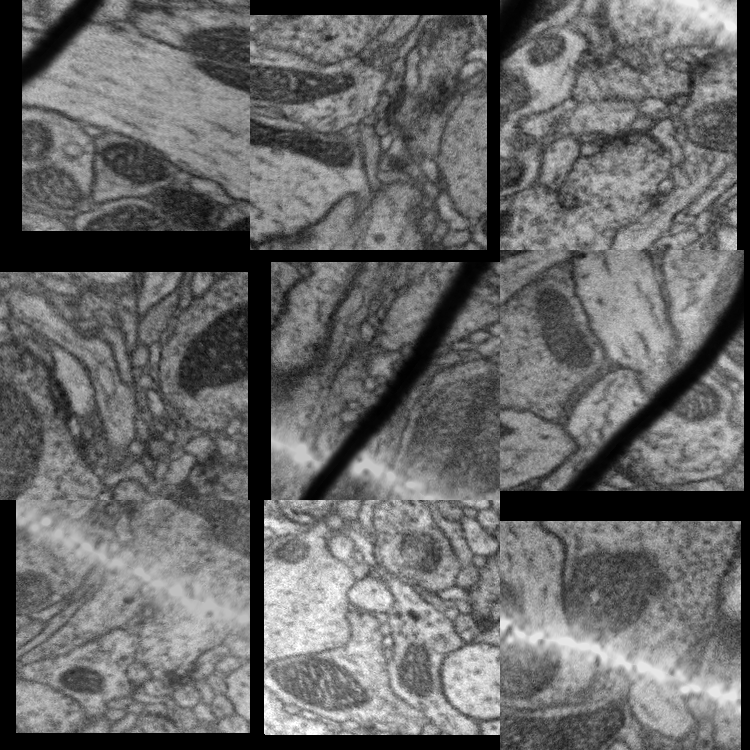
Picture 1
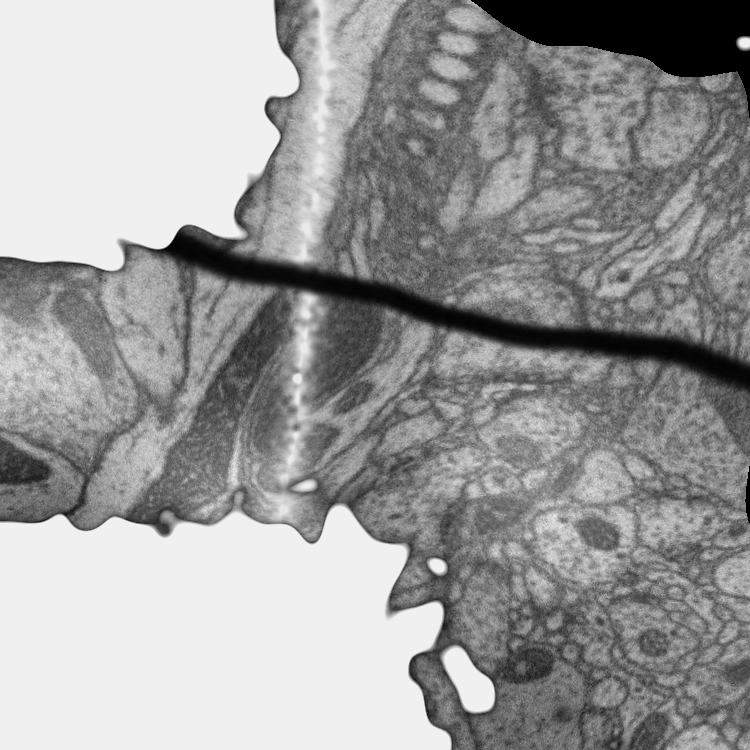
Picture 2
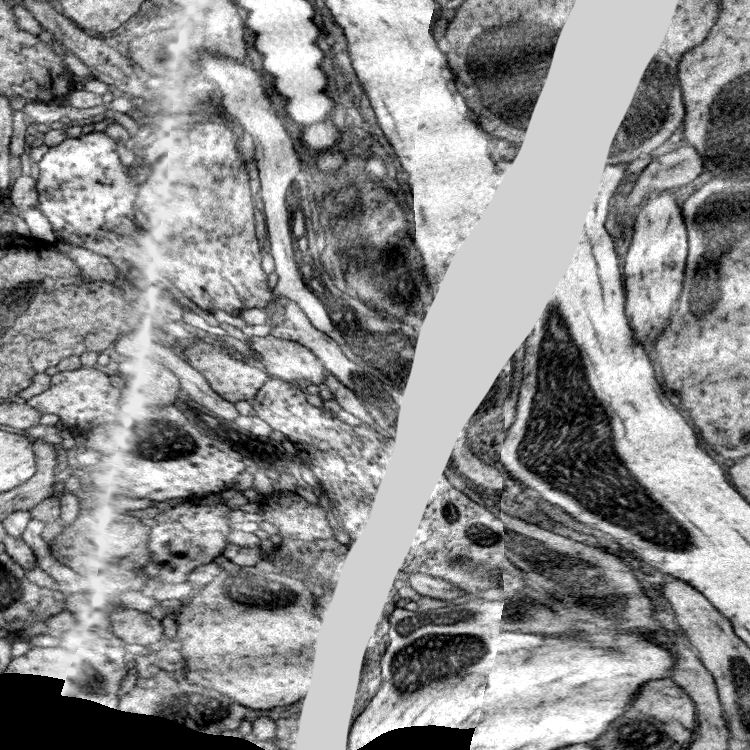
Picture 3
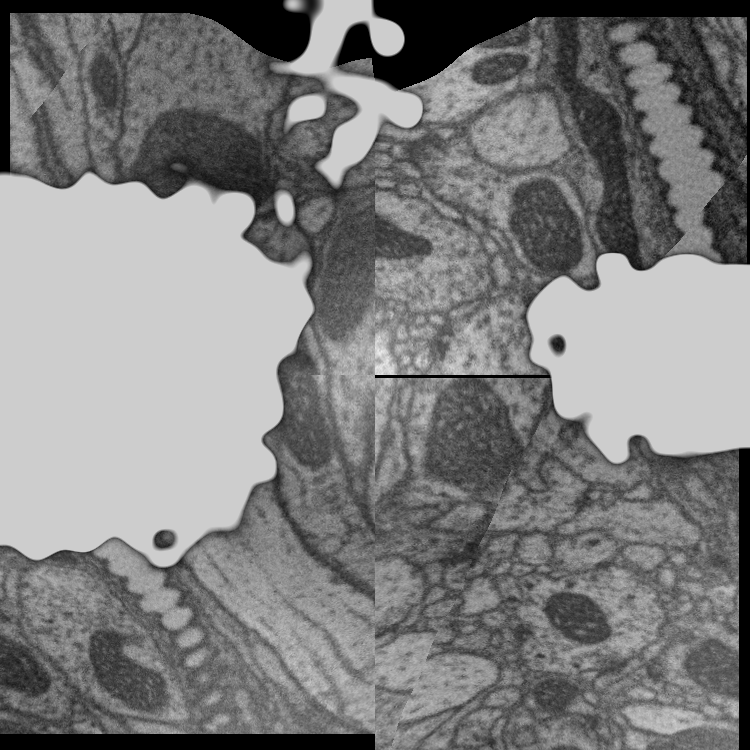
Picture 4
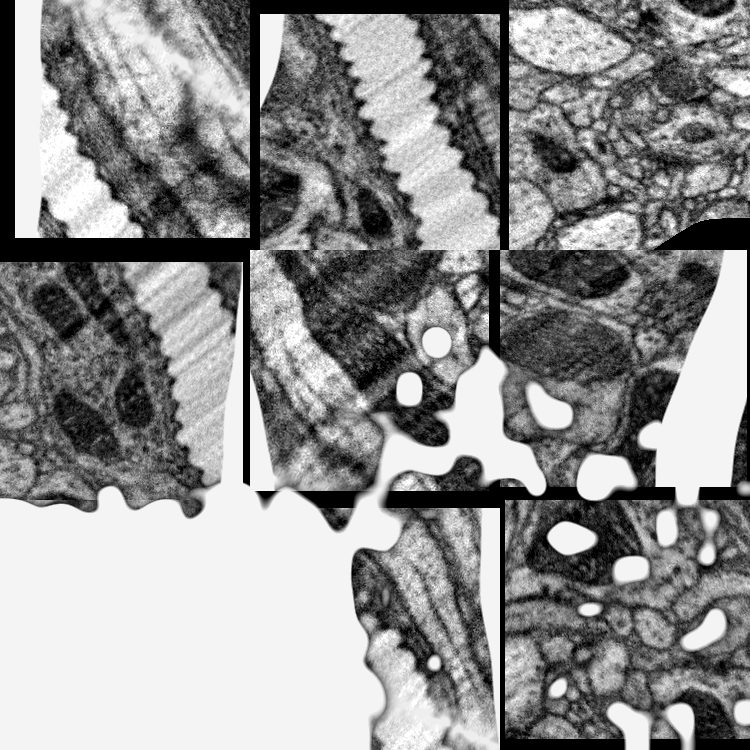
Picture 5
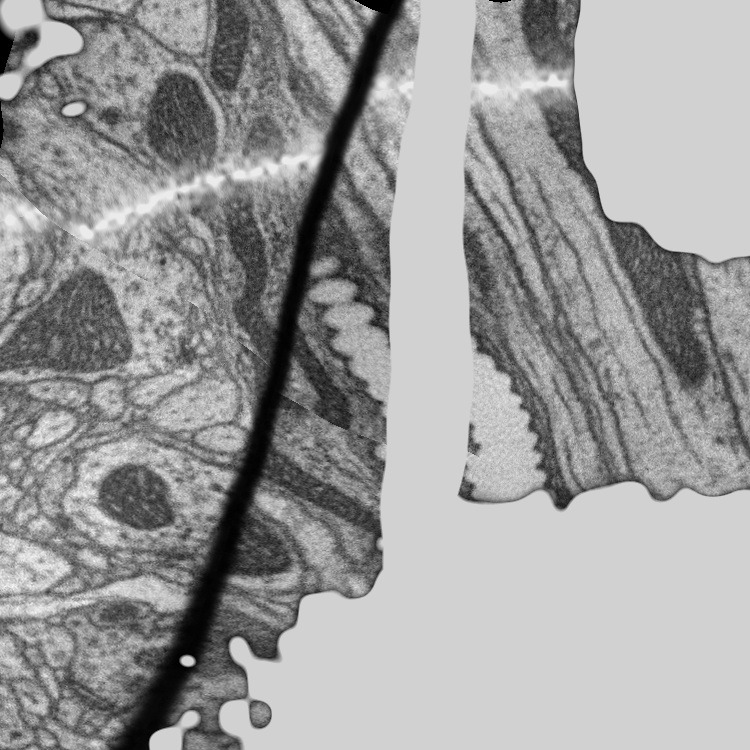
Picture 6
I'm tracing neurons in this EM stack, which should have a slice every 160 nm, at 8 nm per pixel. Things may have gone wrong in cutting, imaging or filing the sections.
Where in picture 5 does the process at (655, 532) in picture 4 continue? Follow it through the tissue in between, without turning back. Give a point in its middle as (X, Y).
(720, 583)

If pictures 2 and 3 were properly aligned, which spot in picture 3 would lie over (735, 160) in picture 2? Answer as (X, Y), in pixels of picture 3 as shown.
(17, 38)

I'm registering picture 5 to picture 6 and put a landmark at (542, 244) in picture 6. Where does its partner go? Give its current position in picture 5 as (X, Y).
(314, 439)

